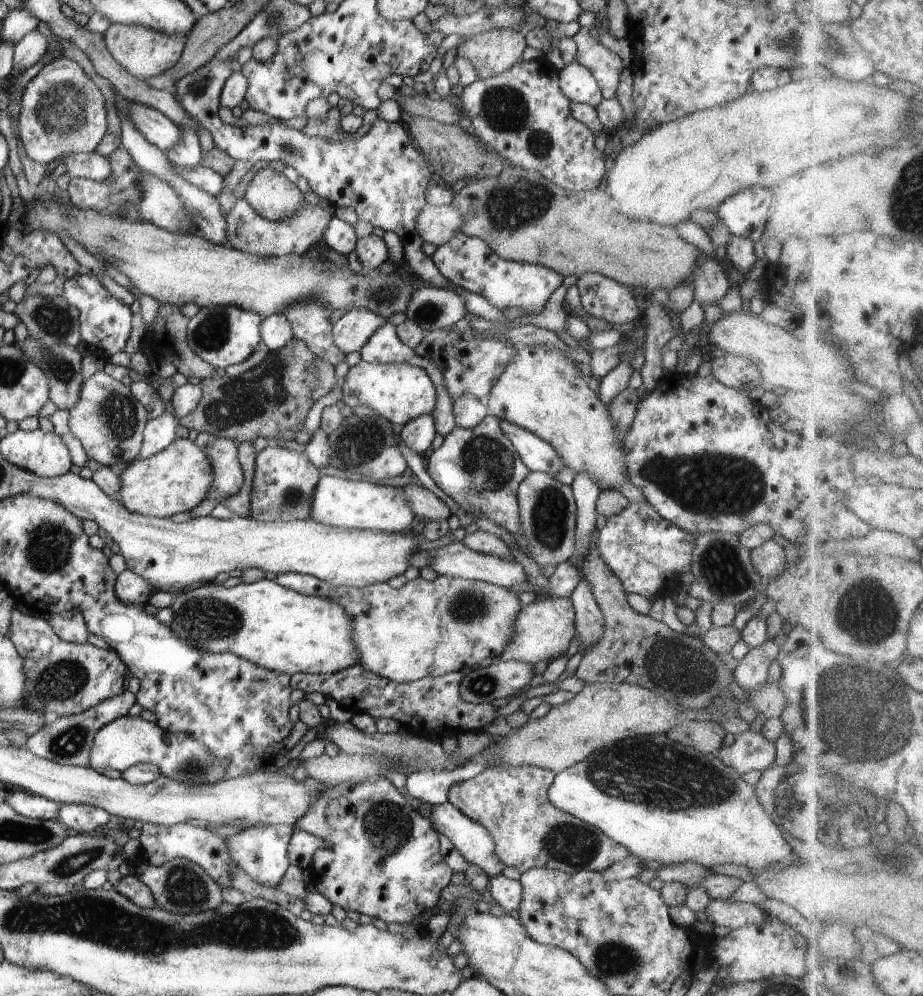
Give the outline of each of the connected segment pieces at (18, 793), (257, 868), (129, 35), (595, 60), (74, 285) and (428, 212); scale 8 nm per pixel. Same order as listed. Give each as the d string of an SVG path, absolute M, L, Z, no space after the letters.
M14 788L9 789L5 802L21 816L39 820L56 821L56 814L60 808L59 803Z
M288 824L247 826L240 832L226 838L226 848L234 864L244 869L258 884L270 888L278 888L282 876L290 868L287 848L292 836L293 826Z
M111 24L103 34L104 45L110 55L126 72L138 79L154 78L164 74L178 64L185 48L186 36L174 36L146 26L136 24Z
M582 26L573 37L577 45L577 56L575 62L588 68L604 94L604 99L614 98L616 95L620 75L625 66L614 54L590 34L591 27Z
M88 274L70 278L64 284L64 300L78 308L81 340L89 345L95 354L110 358L112 355L124 351L132 330L133 313L130 306L122 300L114 298L96 277Z
M427 203L416 218L416 228L423 243L442 246L452 240L456 232L462 232L462 214L451 205Z

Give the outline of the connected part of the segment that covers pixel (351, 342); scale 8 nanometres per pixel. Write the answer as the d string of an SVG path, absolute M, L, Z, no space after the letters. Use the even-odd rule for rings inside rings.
M350 310L332 328L333 342L344 354L359 352L370 336L387 322L372 310Z

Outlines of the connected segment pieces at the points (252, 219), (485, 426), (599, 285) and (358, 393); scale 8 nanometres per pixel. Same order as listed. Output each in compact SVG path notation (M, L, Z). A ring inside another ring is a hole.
M320 198L318 204L305 202L282 222L272 222L258 216L254 208L245 199L236 200L230 212L225 216L227 225L226 238L230 247L241 252L257 256L285 256L306 253L314 242L323 239L323 233L330 220L335 217L336 207L326 198Z
M489 414L474 428L454 428L448 436L444 436L442 446L425 457L425 468L436 486L473 520L488 518L522 540L524 532L520 522L517 491L530 470L502 432L498 418Z
M584 274L578 278L583 310L599 319L614 322L637 322L642 310L634 299L633 292L624 284L602 274Z
M364 360L352 366L344 376L342 399L354 409L363 406L374 410L381 418L405 426L418 416L430 414L436 404L436 386L424 369L412 363L368 363Z

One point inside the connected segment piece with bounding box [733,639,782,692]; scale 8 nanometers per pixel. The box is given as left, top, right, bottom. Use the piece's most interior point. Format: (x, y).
(752, 671)

